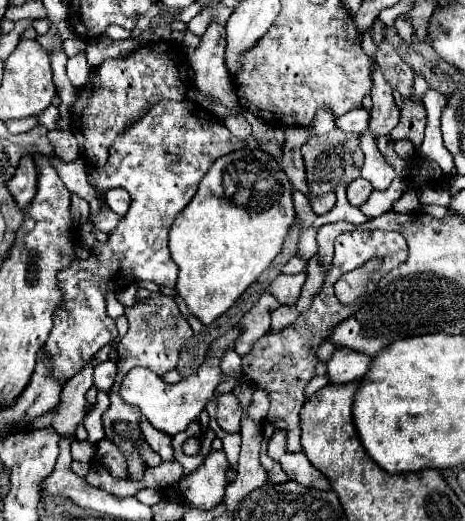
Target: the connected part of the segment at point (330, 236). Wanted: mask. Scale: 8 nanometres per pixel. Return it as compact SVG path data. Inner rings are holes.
M334 222L334 224L324 224L318 228L318 234L316 234L316 242L318 242L318 260L320 264L328 270L330 266L330 258L332 258L332 244L336 240L336 236L340 232L346 232L350 230L350 224L348 222Z

